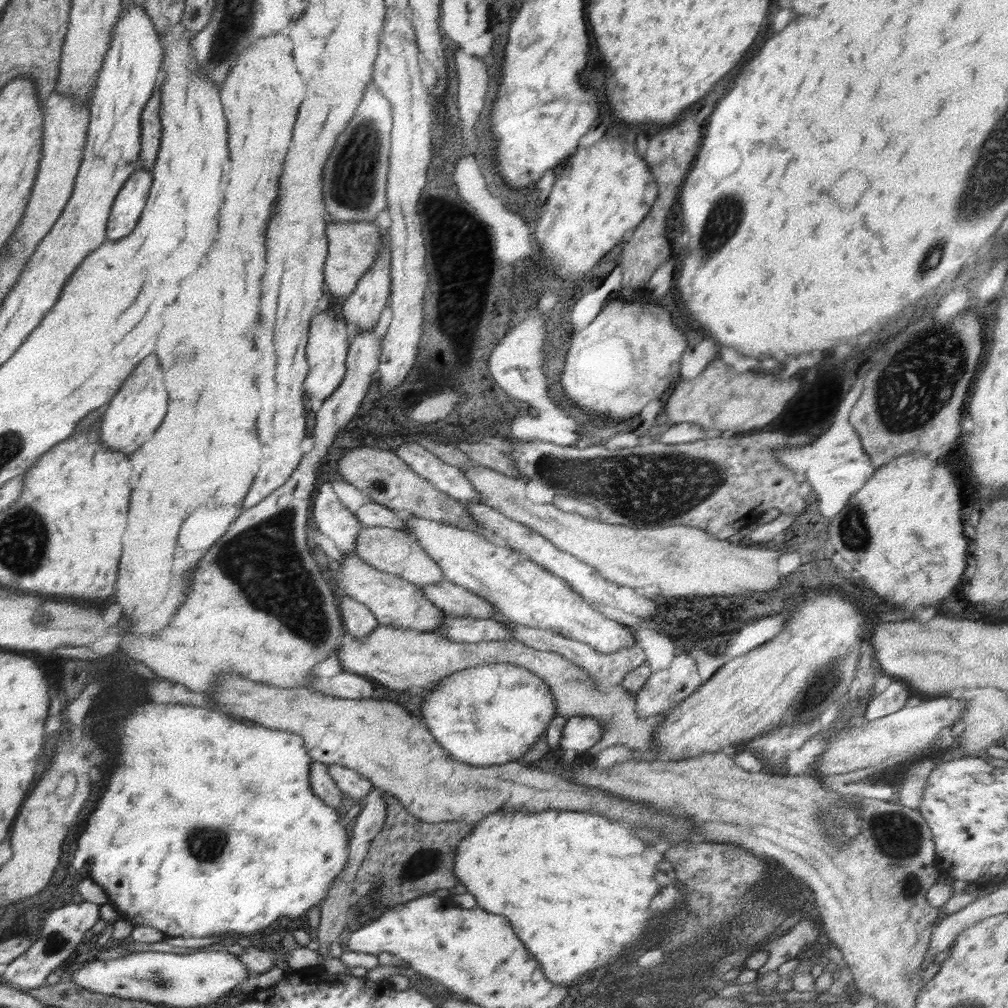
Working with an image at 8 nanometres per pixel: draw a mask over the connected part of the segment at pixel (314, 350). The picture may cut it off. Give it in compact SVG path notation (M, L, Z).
M326 301L318 313L312 318L309 328L308 344L306 347L306 360L309 371L303 382L304 393L318 400L326 400L344 380L346 374L345 361L347 360L348 334L346 333L344 320L336 318L332 304Z

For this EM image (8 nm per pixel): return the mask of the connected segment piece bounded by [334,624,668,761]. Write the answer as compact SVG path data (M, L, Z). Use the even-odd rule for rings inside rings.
M378 624L378 626L376 626L366 638L362 638L362 640L352 640L350 632L348 632L348 630L342 630L334 654L336 654L344 671L356 673L361 676L368 676L370 678L372 677L380 684L383 684L385 687L394 691L430 690L434 688L436 684L440 684L446 676L450 676L450 674L454 674L454 672L460 672L460 670L466 670L474 666L486 666L500 663L522 666L522 668L528 669L530 672L536 674L536 676L542 678L550 687L550 691L552 691L552 695L554 695L554 698L556 699L556 711L558 711L558 715L567 718L576 715L586 715L596 717L596 719L600 721L600 725L604 727L604 734L602 734L602 738L598 740L598 743L586 752L588 756L596 756L596 754L606 748L622 744L627 746L634 758L637 758L638 760L648 761L650 760L650 757L656 758L656 740L654 740L654 744L652 744L652 733L654 733L654 729L664 721L664 717L668 715L667 712L656 714L653 718L638 718L636 714L636 702L634 702L635 696L621 684L612 686L608 692L598 692L598 690L596 690L594 678L590 678L588 672L584 670L584 668L572 664L570 660L564 658L564 656L560 656L560 654L532 648L514 638L512 640L460 643L442 637L440 633L418 632L418 630L402 628L402 626Z

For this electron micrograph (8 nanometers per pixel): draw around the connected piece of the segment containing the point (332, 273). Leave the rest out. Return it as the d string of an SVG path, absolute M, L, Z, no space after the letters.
M327 222L326 236L328 240L328 254L323 268L324 282L328 284L329 297L348 296L362 278L376 262L380 248L382 248L382 234L380 227L374 222Z

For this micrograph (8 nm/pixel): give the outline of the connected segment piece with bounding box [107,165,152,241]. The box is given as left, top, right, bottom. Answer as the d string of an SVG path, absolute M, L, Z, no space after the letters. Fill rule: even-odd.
M140 166L140 170L126 182L112 205L107 222L107 240L123 240L135 230L143 215L152 184L151 170Z

